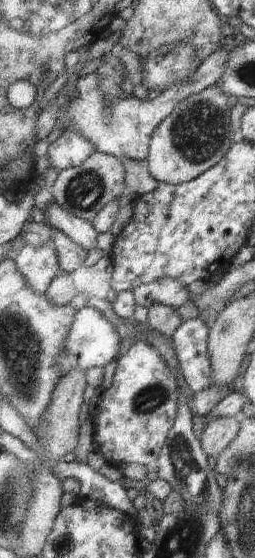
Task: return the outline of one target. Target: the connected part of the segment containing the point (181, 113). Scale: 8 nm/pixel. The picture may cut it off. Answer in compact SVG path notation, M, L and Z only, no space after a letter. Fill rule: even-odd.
M212 84L202 92L182 98L170 114L158 123L150 135L145 158L146 168L154 180L169 185L182 184L218 164L232 141L237 139L232 137L230 109L224 109L230 105L226 102L227 98L228 94L224 94L218 84Z

